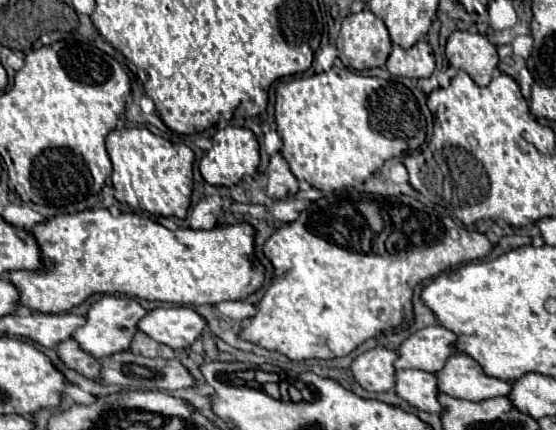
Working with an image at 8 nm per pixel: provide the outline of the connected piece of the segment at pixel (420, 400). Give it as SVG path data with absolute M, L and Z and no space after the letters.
M396 370L394 392L410 406L440 414L440 404L436 402L436 376L422 370Z

